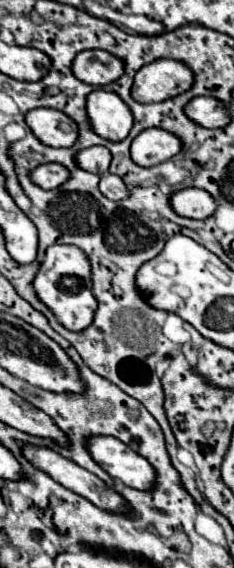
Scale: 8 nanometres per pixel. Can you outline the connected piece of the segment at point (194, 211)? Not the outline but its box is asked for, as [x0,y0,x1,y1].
[171,188,217,218]

